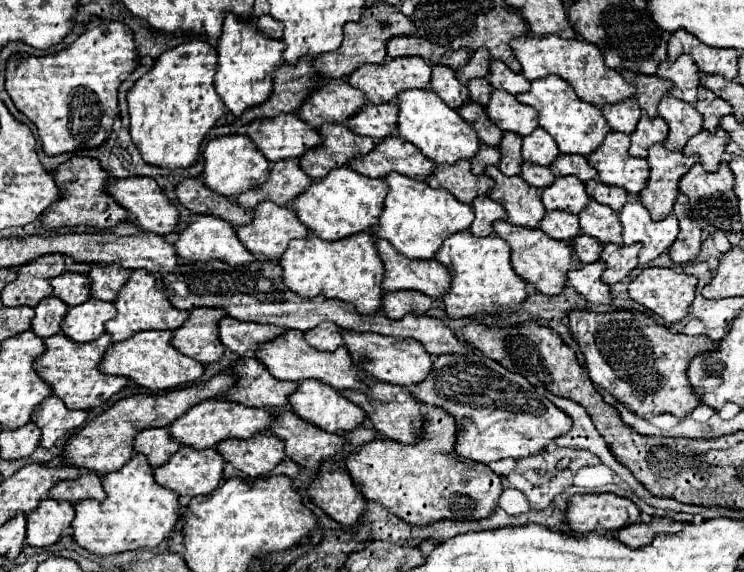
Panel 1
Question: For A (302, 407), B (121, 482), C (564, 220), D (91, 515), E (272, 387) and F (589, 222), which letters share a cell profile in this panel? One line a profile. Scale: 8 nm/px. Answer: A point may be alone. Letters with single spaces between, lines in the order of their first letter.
A
B D
C
E
F

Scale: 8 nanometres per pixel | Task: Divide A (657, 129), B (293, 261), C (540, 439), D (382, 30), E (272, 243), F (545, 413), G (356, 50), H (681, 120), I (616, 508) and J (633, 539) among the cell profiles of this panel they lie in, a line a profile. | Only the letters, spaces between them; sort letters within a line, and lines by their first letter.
A
B
C F
D G
E
H
I
J

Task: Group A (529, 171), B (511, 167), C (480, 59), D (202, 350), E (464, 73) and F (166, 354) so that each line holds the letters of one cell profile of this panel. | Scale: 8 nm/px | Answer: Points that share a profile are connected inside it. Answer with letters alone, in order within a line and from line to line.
A
B
C E
D
F

